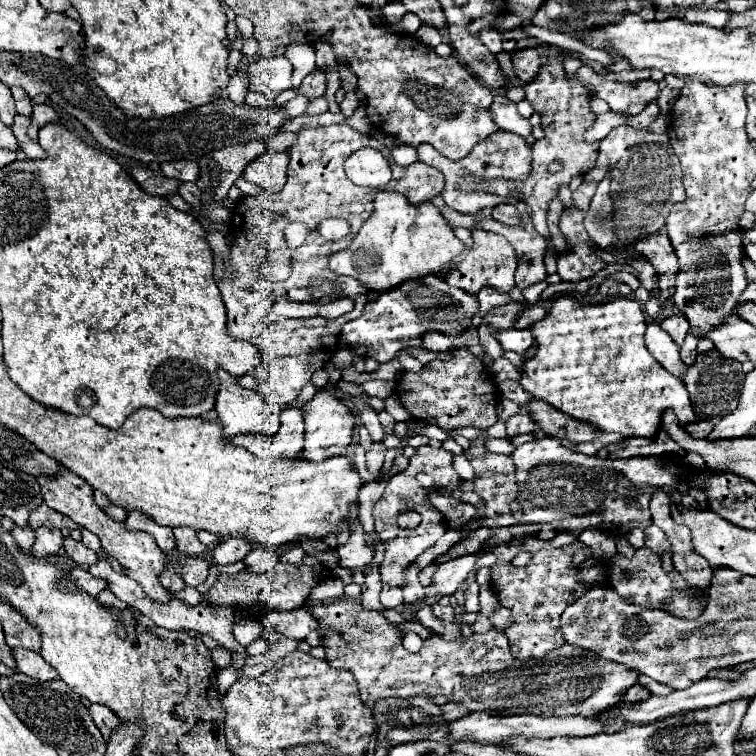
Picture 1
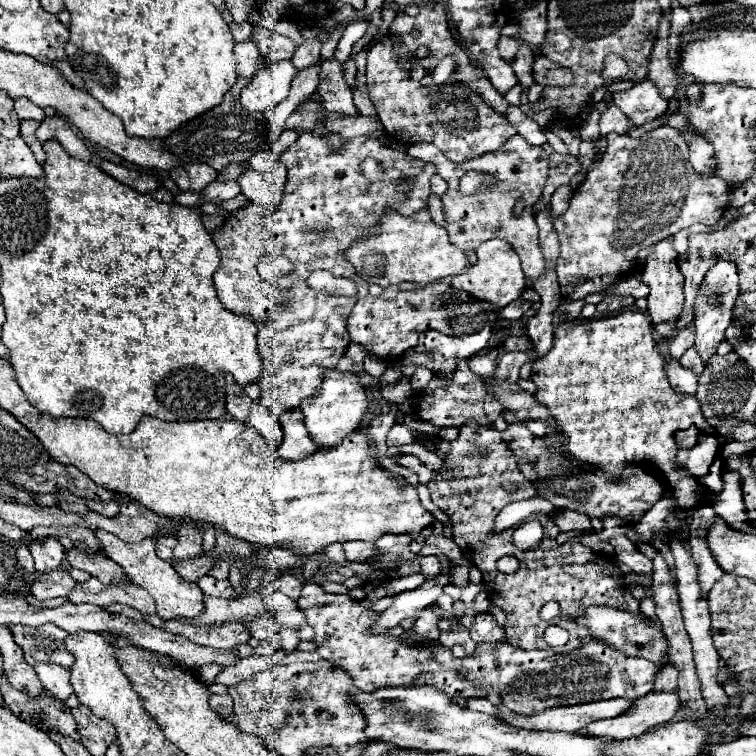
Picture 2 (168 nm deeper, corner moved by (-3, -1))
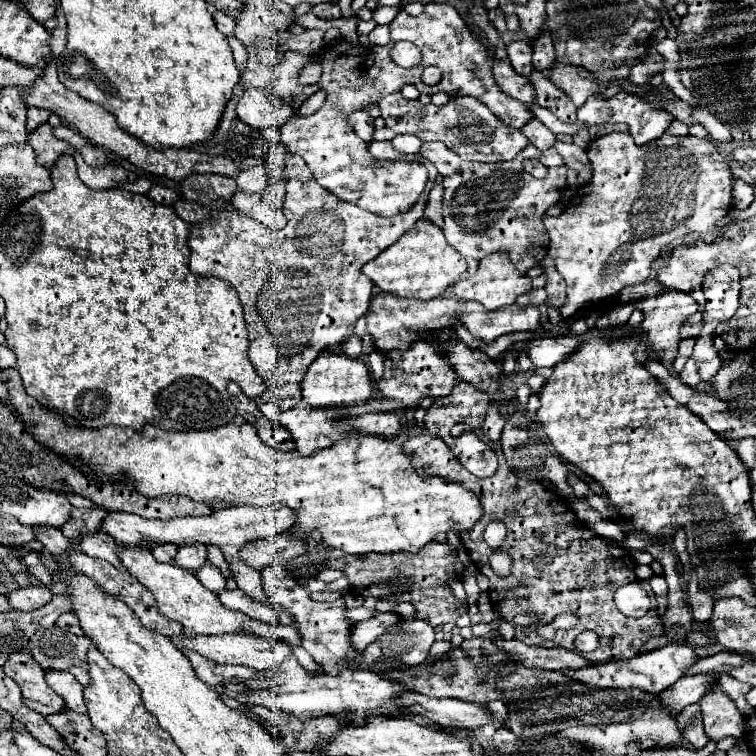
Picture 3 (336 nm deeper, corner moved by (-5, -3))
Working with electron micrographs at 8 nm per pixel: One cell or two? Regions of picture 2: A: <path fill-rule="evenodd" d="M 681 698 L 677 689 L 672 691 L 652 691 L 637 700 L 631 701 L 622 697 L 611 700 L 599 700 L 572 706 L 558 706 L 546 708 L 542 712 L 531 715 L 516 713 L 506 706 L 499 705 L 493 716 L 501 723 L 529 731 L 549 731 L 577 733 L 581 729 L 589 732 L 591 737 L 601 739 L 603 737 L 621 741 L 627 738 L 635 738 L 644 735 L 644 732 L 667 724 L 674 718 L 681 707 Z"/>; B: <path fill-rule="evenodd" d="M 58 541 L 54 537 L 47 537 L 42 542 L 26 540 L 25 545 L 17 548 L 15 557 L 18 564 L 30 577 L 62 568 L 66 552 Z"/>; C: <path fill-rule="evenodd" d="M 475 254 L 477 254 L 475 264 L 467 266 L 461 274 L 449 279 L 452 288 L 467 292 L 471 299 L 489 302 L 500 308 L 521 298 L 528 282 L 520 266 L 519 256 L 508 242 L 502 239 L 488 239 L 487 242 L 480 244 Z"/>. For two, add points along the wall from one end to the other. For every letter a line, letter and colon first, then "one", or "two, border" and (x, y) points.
A: two, border (632, 701), (625, 711), (614, 717), (591, 721), (585, 728)
B: two, border (26, 544), (26, 549), (34, 562), (35, 573)
C: one

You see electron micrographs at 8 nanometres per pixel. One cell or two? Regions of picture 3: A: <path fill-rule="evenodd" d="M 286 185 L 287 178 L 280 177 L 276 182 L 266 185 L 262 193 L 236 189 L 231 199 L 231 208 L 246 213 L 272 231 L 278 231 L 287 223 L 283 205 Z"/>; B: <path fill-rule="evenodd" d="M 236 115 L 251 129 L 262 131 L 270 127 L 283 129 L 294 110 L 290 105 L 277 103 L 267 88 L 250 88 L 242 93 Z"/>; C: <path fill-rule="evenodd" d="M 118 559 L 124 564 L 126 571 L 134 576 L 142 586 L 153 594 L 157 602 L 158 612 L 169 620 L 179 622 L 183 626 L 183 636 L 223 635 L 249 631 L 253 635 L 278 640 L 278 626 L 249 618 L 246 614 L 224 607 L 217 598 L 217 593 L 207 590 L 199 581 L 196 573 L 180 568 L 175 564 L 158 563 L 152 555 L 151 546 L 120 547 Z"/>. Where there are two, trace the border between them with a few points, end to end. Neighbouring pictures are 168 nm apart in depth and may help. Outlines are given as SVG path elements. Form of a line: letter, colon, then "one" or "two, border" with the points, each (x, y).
A: one
B: one
C: one

